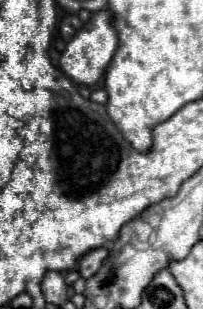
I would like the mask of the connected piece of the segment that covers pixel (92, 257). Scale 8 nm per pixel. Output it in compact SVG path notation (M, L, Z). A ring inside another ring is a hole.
M96 248L96 250L90 250L88 254L82 256L80 260L80 266L78 266L78 272L82 278L90 278L98 272L98 268L102 266L104 258L108 256L108 250L106 248Z

